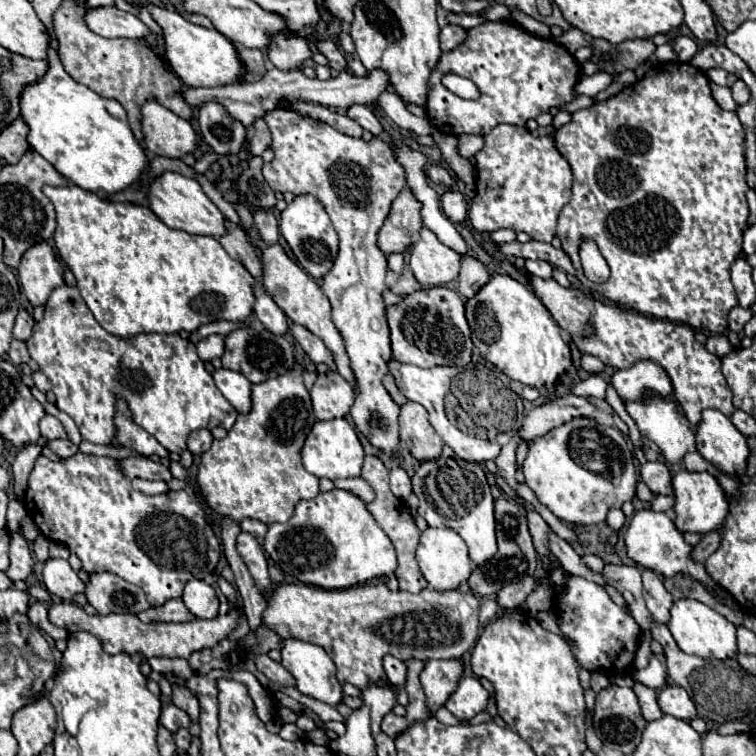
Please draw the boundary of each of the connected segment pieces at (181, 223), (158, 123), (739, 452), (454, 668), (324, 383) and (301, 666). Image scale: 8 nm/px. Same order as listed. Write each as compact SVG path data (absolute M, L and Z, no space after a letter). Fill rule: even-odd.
M163 173L151 183L149 191L151 211L169 227L187 231L191 235L211 235L215 239L227 233L223 213L213 205L213 201L203 193L201 185L195 179L187 179L179 173Z
M153 101L143 105L143 135L147 149L157 157L183 159L197 149L191 123Z
M703 411L703 419L697 427L697 451L729 475L741 475L747 469L747 439L721 411Z
M457 659L451 661L427 661L421 673L421 685L425 691L425 703L431 713L435 713L455 691L459 677L463 673L463 665Z
M337 371L319 375L309 393L313 401L313 413L321 421L349 415L349 409L355 399L353 387Z
M285 639L281 657L281 665L295 677L297 689L303 695L329 705L341 703L343 689L335 677L335 665L323 647Z

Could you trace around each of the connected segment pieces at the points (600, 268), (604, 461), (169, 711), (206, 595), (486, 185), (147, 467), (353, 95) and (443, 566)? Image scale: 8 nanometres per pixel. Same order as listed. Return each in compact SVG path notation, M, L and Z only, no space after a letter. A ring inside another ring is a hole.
M583 241L583 271L587 275L587 279L595 281L595 283L603 283L609 279L609 267L607 261L603 259L603 255L599 253L599 249L595 247L593 241Z
M579 417L551 429L539 437L523 463L525 483L565 523L597 525L603 523L611 507L631 501L637 485L637 471L627 439L615 427L605 427L593 419Z
M167 705L163 711L161 711L161 717L159 717L159 723L169 729L171 733L175 733L179 727L189 727L191 721L189 721L189 715L185 711L181 711L179 707L175 705Z
M191 579L183 589L183 603L197 619L213 619L219 611L219 599L211 585L201 579Z
M499 125L483 137L485 147L475 155L477 159L477 195L469 207L469 219L477 231L493 233L497 229L513 229L527 233L533 241L551 241L555 237L557 215L571 199L573 175L569 163L561 157L551 137L535 137L525 127Z
M127 457L127 459L119 459L117 463L129 479L141 477L141 479L153 479L153 481L165 481L165 483L171 479L169 469L163 463L155 463L147 457Z
M271 69L259 79L259 83L235 83L235 85L225 85L225 87L211 87L211 89L187 89L183 91L183 97L189 105L203 105L207 101L215 101L223 105L231 117L243 123L243 127L249 127L255 119L259 119L265 111L271 111L281 99L287 99L291 103L297 101L309 101L309 103L319 103L327 105L333 109L347 109L351 105L371 105L389 85L387 73L375 69L369 73L369 77L351 77L341 71L337 79L329 81L319 81L319 79L307 79L303 71L279 71Z
M427 527L421 533L419 547L417 547L417 561L419 561L423 577L437 591L457 589L457 585L465 583L469 579L469 573L471 573L471 559L467 555L465 541L455 531L451 531L447 527L443 527L443 529Z

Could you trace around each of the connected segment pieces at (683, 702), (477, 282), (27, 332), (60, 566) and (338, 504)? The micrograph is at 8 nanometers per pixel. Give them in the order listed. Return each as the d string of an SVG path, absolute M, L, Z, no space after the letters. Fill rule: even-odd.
M671 685L671 687L661 689L661 693L657 697L657 703L659 703L661 711L671 715L671 717L685 719L685 721L691 721L691 719L697 717L695 705L693 705L693 701L689 699L689 695L683 687Z
M463 257L461 259L461 271L459 271L459 295L463 295L465 299L471 299L471 295L475 295L475 291L479 291L479 287L483 287L489 281L489 273L485 269L485 265L473 257Z
M21 307L19 309L19 315L15 319L15 327L13 327L13 339L19 339L19 341L27 341L31 337L31 331L33 331L33 325L35 321L31 319L31 315Z
M47 559L43 567L43 581L51 595L57 595L65 601L85 589L85 583L77 577L65 559Z
M341 489L299 501L289 521L269 525L263 547L285 573L297 577L301 583L323 589L347 589L375 577L393 575L397 569L397 557L389 537L375 523L365 503Z

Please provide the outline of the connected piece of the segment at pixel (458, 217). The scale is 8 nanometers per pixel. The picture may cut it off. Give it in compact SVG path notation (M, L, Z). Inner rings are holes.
M449 191L441 197L441 207L445 211L445 215L453 221L453 223L461 223L465 221L467 217L467 207L469 207L469 201L463 193L459 191Z

